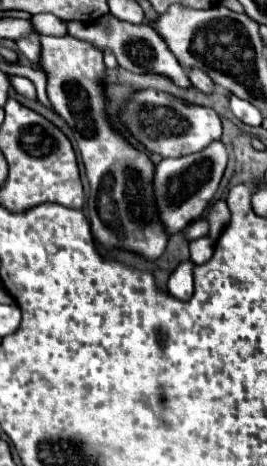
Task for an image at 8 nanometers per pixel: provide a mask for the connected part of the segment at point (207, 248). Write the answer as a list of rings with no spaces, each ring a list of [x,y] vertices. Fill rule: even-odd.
[[[201,237],[201,239],[193,239],[189,243],[191,249],[191,261],[195,265],[201,265],[205,261],[209,261],[209,257],[213,255],[213,241],[209,237]]]

